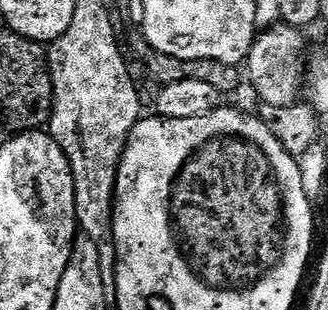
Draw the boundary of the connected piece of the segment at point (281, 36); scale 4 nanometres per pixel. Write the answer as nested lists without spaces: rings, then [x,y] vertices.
[[[280,21],[275,26],[266,28],[256,38],[245,60],[245,75],[246,78],[247,75],[251,78],[251,87],[259,94],[259,103],[289,107],[300,98],[305,87],[305,68],[309,58],[303,35],[304,32],[300,28],[290,27]]]

